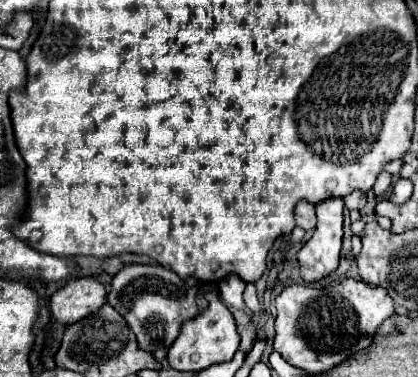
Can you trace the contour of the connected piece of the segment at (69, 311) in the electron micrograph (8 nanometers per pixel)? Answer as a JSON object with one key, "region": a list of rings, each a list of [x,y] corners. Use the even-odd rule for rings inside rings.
{"region":[[[72,277],[50,299],[52,315],[70,325],[98,311],[106,303],[106,289],[96,277]]]}

